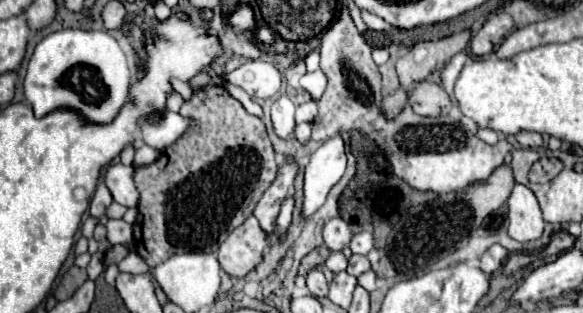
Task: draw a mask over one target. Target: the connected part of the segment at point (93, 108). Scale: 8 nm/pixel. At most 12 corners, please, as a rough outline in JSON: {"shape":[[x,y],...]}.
{"shape":[[62,29],[28,63],[36,117],[110,123],[132,71],[106,31]]}

